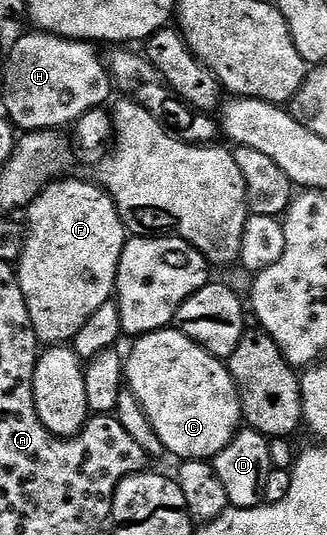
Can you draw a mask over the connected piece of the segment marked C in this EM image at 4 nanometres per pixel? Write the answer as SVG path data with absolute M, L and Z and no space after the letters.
M175 329L152 331L149 335L139 336L133 343L136 344L129 349L128 355L126 351L126 358L124 359L124 378L127 386L136 394L138 401L142 405L142 409L146 413L146 417L150 417L150 425L154 425L154 433L158 433L158 441L162 441L165 452L167 452L169 456L171 454L177 455L177 460L180 461L190 459L215 460L216 455L222 453L222 449L226 449L226 445L230 445L230 441L242 427L240 395L236 391L236 383L232 380L232 375L228 372L227 366L225 366L221 360L214 358L210 353L206 353L206 349L202 349L197 343L190 341L190 337L186 337L181 331Z

